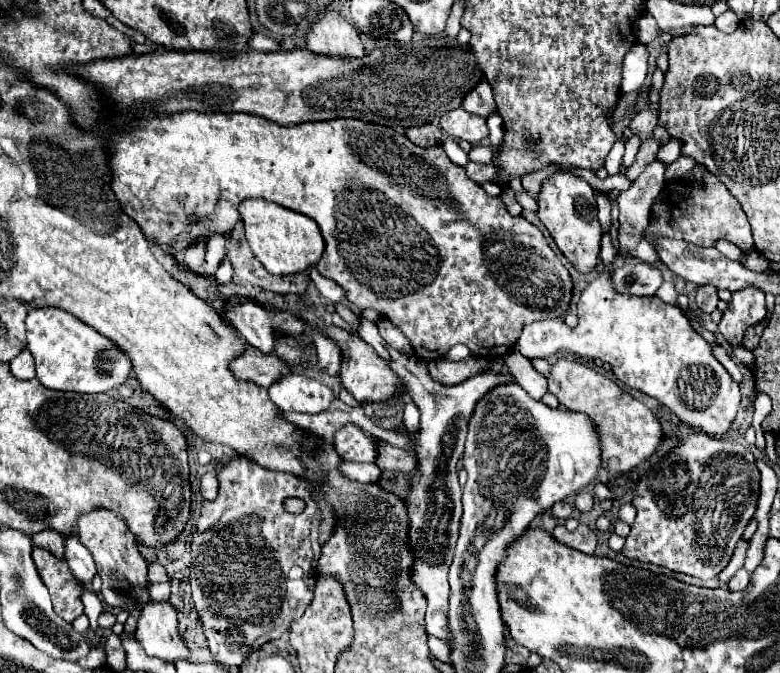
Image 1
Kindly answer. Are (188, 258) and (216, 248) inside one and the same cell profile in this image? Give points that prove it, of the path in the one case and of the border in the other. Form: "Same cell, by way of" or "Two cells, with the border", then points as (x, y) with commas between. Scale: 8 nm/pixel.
Two cells, with the border (199, 271), (201, 265), (204, 263), (205, 260), (208, 245), (207, 239)

